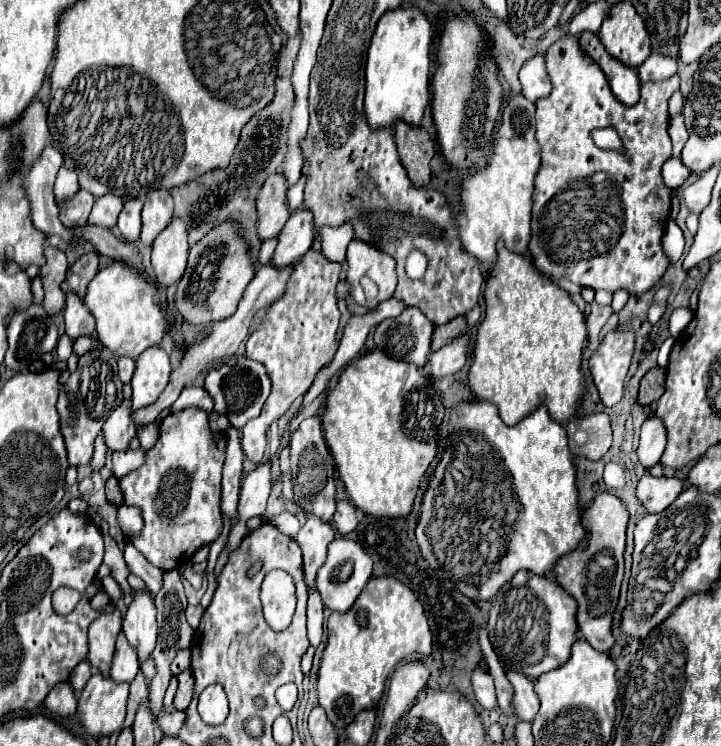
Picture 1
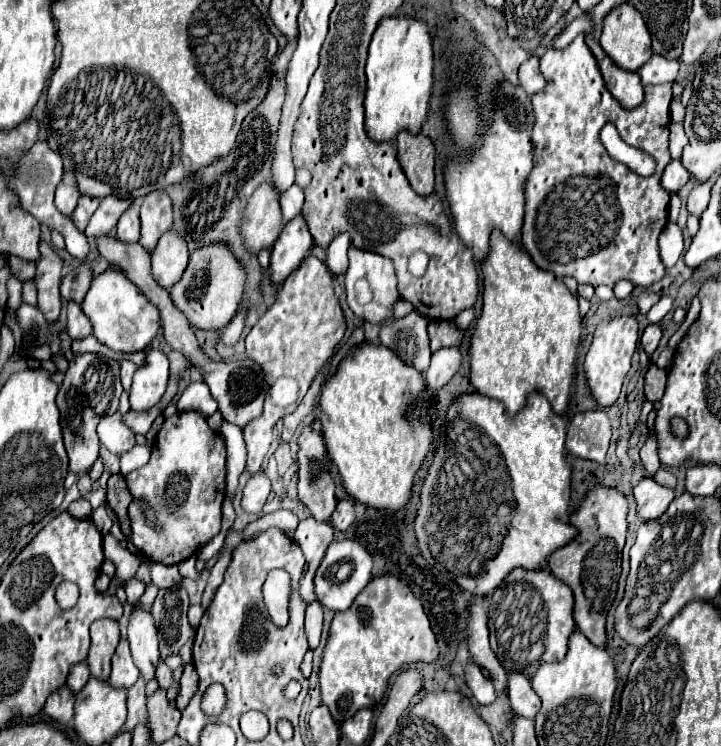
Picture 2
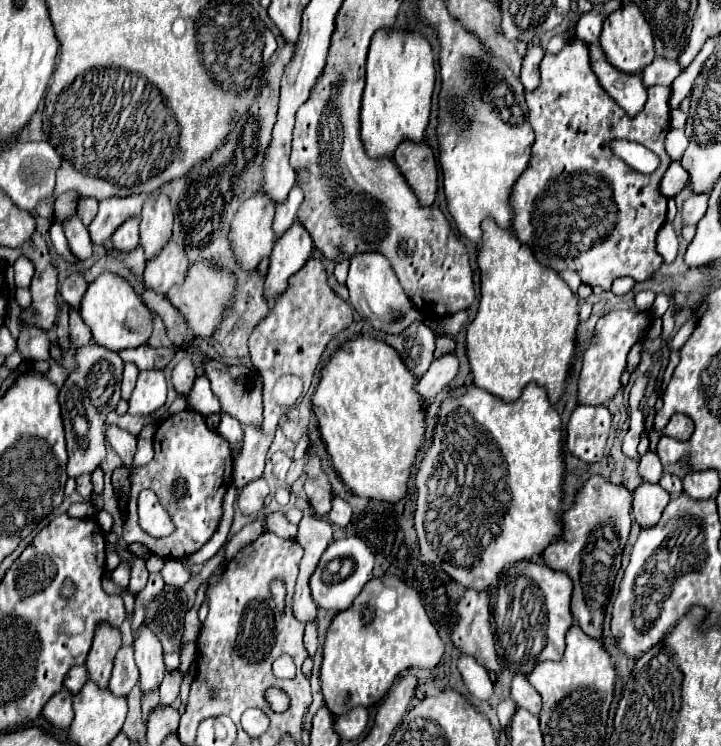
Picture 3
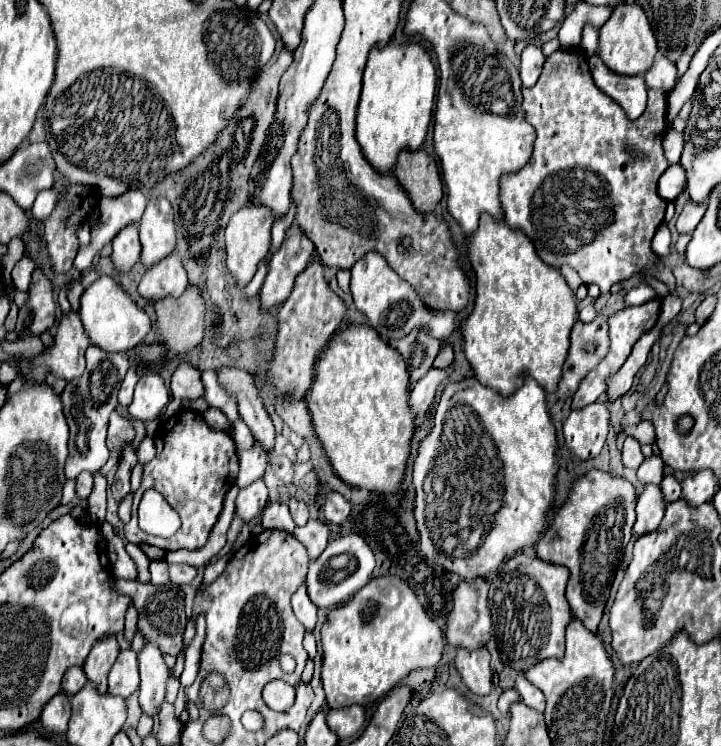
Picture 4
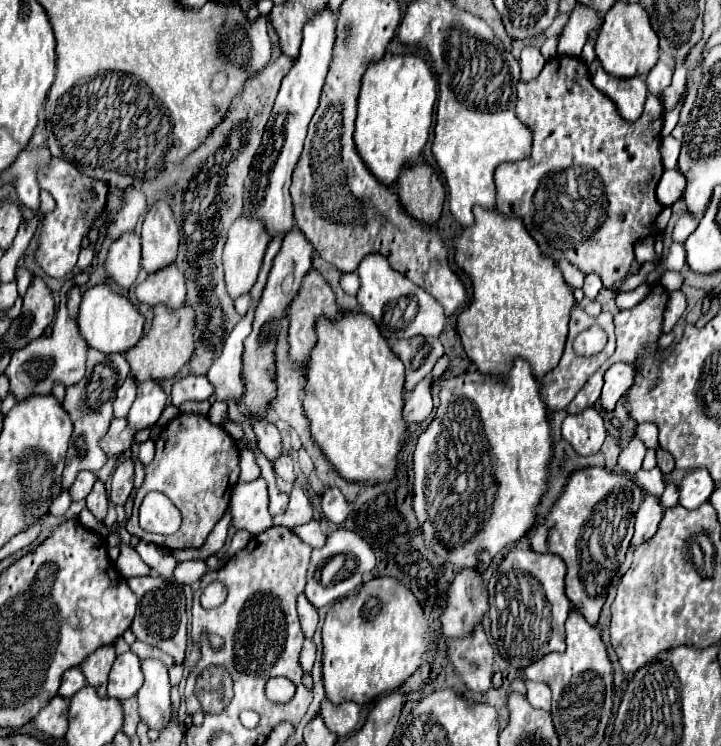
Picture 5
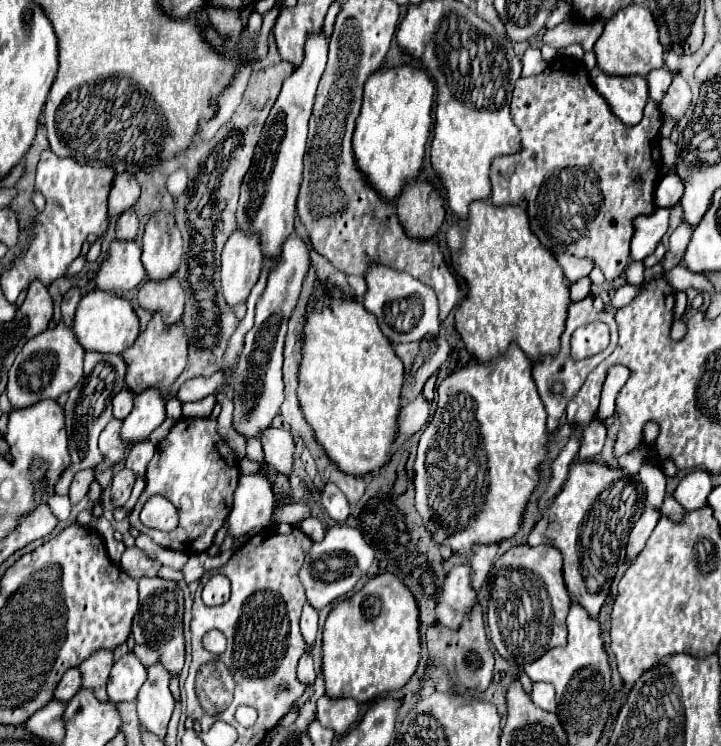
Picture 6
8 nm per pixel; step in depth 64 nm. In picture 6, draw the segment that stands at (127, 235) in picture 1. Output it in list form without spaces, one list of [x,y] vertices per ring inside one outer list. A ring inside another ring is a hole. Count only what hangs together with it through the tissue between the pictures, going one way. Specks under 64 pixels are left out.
[[[112,242],[96,274],[98,290],[134,290],[146,278],[140,246],[136,242]]]

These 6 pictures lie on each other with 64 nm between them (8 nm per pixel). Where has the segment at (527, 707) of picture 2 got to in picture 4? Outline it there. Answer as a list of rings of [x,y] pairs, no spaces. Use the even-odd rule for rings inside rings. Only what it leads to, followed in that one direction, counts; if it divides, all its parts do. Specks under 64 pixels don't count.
[[[524,674],[518,676],[516,688],[518,688],[518,692],[520,692],[524,704],[528,704],[528,706],[534,708],[534,710],[544,712],[544,708],[546,708],[546,698],[544,698],[544,694],[540,692],[540,688],[536,688],[534,684],[530,684]]]

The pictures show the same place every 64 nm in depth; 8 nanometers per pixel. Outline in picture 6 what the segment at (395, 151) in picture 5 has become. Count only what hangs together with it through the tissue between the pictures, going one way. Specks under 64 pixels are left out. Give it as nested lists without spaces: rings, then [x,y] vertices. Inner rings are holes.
[[[412,66],[382,68],[374,72],[364,86],[364,102],[356,120],[352,152],[366,182],[388,202],[394,202],[406,184],[414,182],[422,170],[432,124],[432,102],[434,86],[430,76]]]

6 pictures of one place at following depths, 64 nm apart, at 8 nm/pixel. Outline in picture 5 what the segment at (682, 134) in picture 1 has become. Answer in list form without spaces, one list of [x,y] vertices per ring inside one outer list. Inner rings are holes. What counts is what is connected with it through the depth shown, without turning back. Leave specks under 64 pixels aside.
[[[664,136],[662,138],[662,160],[664,160],[666,170],[676,168],[678,154],[680,154],[680,140],[676,140],[672,136]]]

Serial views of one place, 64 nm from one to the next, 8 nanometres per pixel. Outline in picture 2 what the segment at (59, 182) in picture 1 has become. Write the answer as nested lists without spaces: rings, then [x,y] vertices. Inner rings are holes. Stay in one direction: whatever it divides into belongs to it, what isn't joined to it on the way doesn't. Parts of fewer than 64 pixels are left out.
[[[64,174],[58,188],[56,188],[56,208],[58,212],[62,212],[64,216],[70,216],[76,208],[80,194],[76,192],[76,182],[72,180],[72,176]]]

